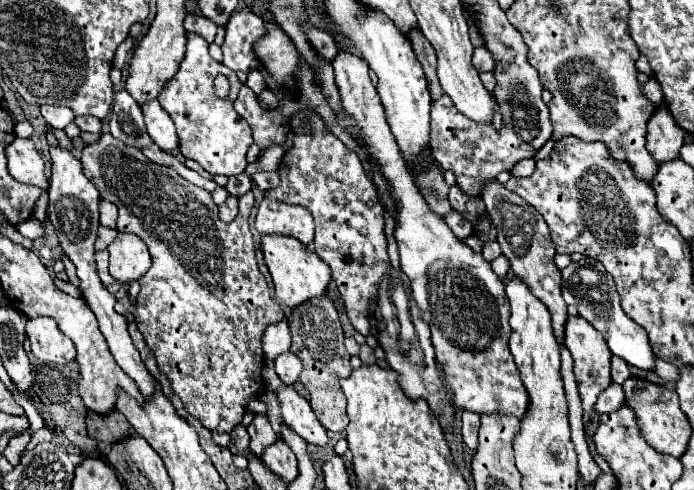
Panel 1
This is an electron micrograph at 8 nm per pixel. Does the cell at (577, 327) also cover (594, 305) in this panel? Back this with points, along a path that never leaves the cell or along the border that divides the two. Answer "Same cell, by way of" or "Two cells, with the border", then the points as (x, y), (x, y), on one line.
Two cells, with the border (578, 316), (588, 320), (588, 323), (591, 323), (592, 327), (595, 327), (596, 331), (599, 331), (604, 336), (610, 350)

